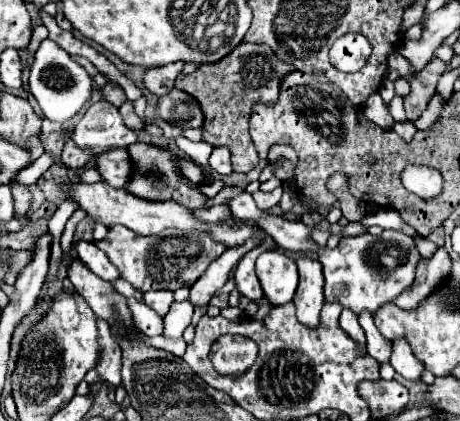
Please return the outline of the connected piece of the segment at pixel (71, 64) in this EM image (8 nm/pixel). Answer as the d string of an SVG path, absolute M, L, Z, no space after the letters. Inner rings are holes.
M45 39L35 53L35 61L31 65L31 75L29 75L29 85L45 117L57 123L69 121L89 101L93 93L93 79L87 75L87 71L81 65L77 65L61 47L55 47L51 39Z

